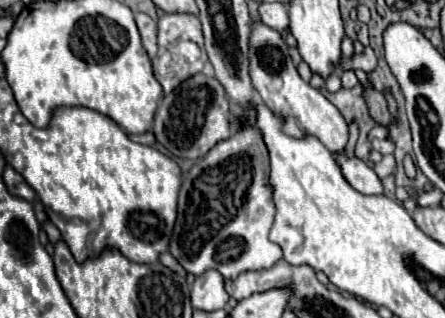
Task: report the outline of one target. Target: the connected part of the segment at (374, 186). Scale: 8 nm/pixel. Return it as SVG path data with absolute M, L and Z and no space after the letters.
M334 153L336 163L344 175L344 179L358 191L364 195L380 195L382 193L382 183L378 179L378 175L372 171L372 167L368 167L364 161L356 159L356 157L346 157L346 153Z

